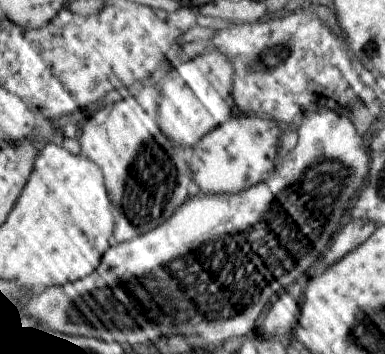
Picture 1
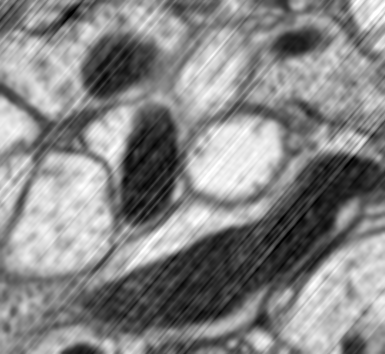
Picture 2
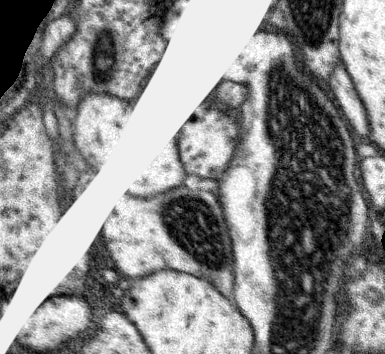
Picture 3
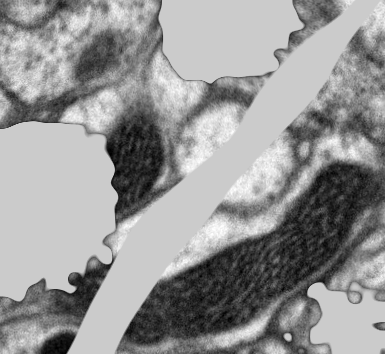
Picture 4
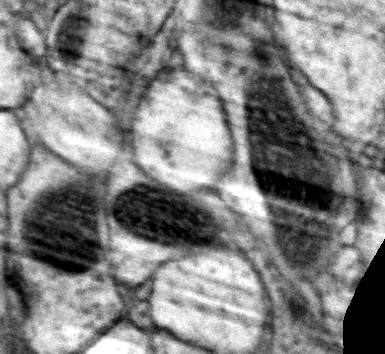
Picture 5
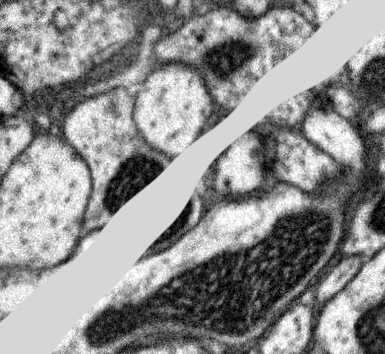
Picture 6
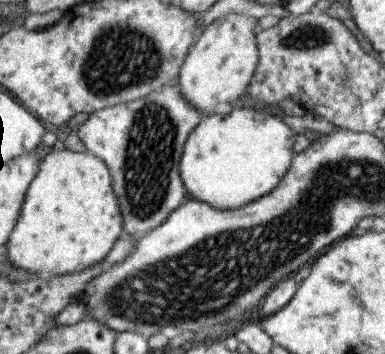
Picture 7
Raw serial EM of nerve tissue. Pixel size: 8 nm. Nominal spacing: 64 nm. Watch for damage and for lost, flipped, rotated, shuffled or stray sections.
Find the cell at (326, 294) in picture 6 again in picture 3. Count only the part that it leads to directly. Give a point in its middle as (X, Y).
(340, 81)

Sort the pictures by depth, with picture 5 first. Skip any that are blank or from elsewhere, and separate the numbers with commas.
5, 7, 2, 4, 1, 3, 6

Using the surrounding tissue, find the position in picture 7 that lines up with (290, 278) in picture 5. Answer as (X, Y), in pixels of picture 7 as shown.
(106, 287)

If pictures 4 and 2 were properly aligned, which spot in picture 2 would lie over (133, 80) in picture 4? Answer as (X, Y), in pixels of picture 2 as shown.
(153, 94)

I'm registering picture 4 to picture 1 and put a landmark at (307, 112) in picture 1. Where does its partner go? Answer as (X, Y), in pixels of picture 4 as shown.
(319, 121)

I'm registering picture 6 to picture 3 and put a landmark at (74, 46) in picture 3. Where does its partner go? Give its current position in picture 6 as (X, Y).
(237, 19)

